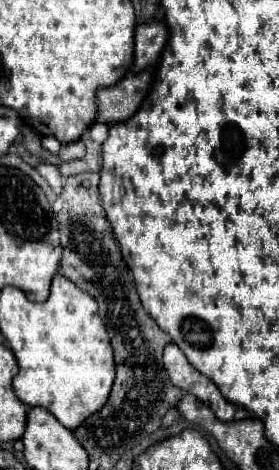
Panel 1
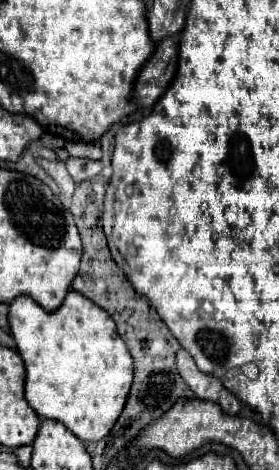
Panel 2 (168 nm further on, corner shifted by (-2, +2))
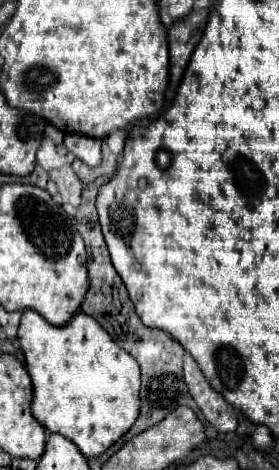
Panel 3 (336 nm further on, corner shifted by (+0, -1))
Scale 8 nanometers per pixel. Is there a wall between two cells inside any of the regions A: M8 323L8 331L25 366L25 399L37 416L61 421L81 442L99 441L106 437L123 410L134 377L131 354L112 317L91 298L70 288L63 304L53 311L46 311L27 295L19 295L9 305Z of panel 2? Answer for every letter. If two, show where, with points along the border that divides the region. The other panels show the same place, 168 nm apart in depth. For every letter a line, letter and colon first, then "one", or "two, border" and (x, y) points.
A: one

